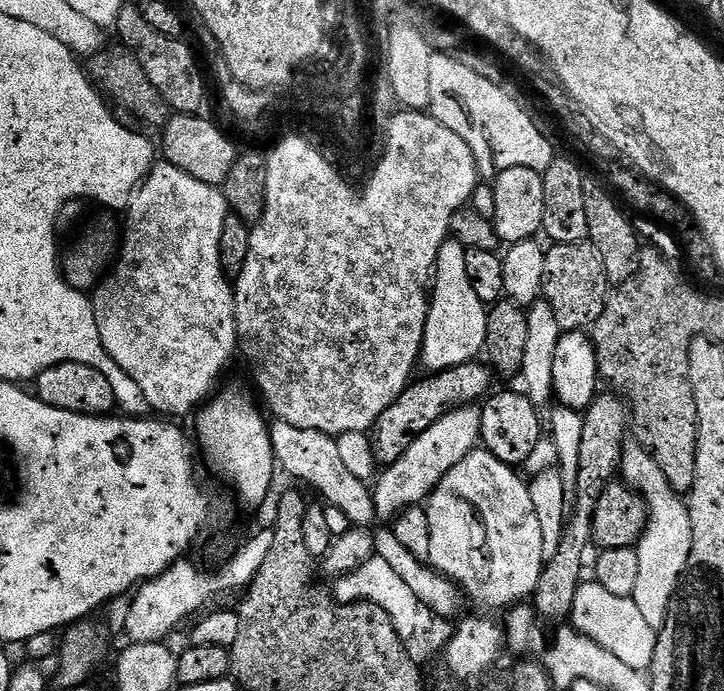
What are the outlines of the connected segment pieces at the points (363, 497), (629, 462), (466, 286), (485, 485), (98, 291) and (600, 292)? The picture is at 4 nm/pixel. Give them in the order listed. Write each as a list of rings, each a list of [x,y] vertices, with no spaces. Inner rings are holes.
[[[276,420],[271,425],[270,431],[276,462],[283,471],[285,468],[294,479],[316,488],[317,494],[321,496],[319,499],[329,508],[342,510],[342,514],[346,514],[349,525],[368,526],[364,524],[377,519],[372,497],[373,489],[365,481],[350,474],[348,467],[345,467],[336,445],[337,437],[314,430],[298,430],[298,426],[290,426],[281,420]]]
[[[635,442],[625,443],[618,472],[623,483],[644,497],[644,504],[648,507],[648,525],[640,535],[640,543],[635,545],[638,554],[638,583],[634,585],[632,600],[642,613],[642,619],[651,628],[658,630],[666,622],[674,590],[684,575],[686,562],[690,558],[688,506],[681,493],[674,491],[670,482],[666,482],[666,474],[662,474],[652,453]]]
[[[449,238],[438,250],[434,279],[430,284],[430,303],[424,344],[420,347],[419,363],[428,367],[427,371],[439,374],[459,364],[471,364],[476,355],[484,352],[486,326],[488,325],[488,308],[474,294],[470,278],[466,278],[466,254],[468,249],[456,239]]]
[[[477,450],[471,452],[466,458],[462,458],[462,462],[458,462],[458,466],[454,466],[452,470],[444,475],[442,482],[438,482],[438,486],[432,491],[432,495],[426,501],[426,511],[430,522],[430,554],[428,555],[427,563],[435,568],[437,572],[441,572],[443,576],[448,577],[449,580],[453,580],[461,588],[465,597],[471,603],[473,600],[480,608],[511,609],[513,606],[527,601],[538,586],[538,578],[542,574],[546,562],[542,558],[541,523],[538,522],[538,515],[534,512],[533,499],[530,498],[528,487],[525,477],[513,465],[503,464],[498,458],[494,458],[494,454]]]
[[[160,162],[153,167],[143,184],[137,188],[136,195],[132,197],[132,202],[126,209],[126,215],[128,215],[128,221],[125,222],[124,228],[122,224],[122,243],[118,249],[118,259],[90,296],[94,318],[98,322],[98,334],[110,358],[114,358],[114,362],[118,362],[118,366],[122,366],[122,370],[126,370],[126,374],[130,374],[130,378],[138,382],[142,394],[146,394],[149,409],[164,418],[180,418],[176,416],[184,416],[192,411],[195,413],[217,391],[216,383],[219,382],[220,375],[227,370],[232,355],[237,355],[238,352],[236,293],[229,273],[225,272],[222,266],[222,254],[220,253],[222,222],[226,222],[230,209],[219,187],[206,182],[198,182],[198,178],[190,178],[190,174],[178,170],[173,164]]]
[[[590,242],[583,244],[552,244],[545,251],[543,299],[556,315],[561,329],[584,330],[602,314],[610,295],[608,275],[602,266],[602,254]]]

